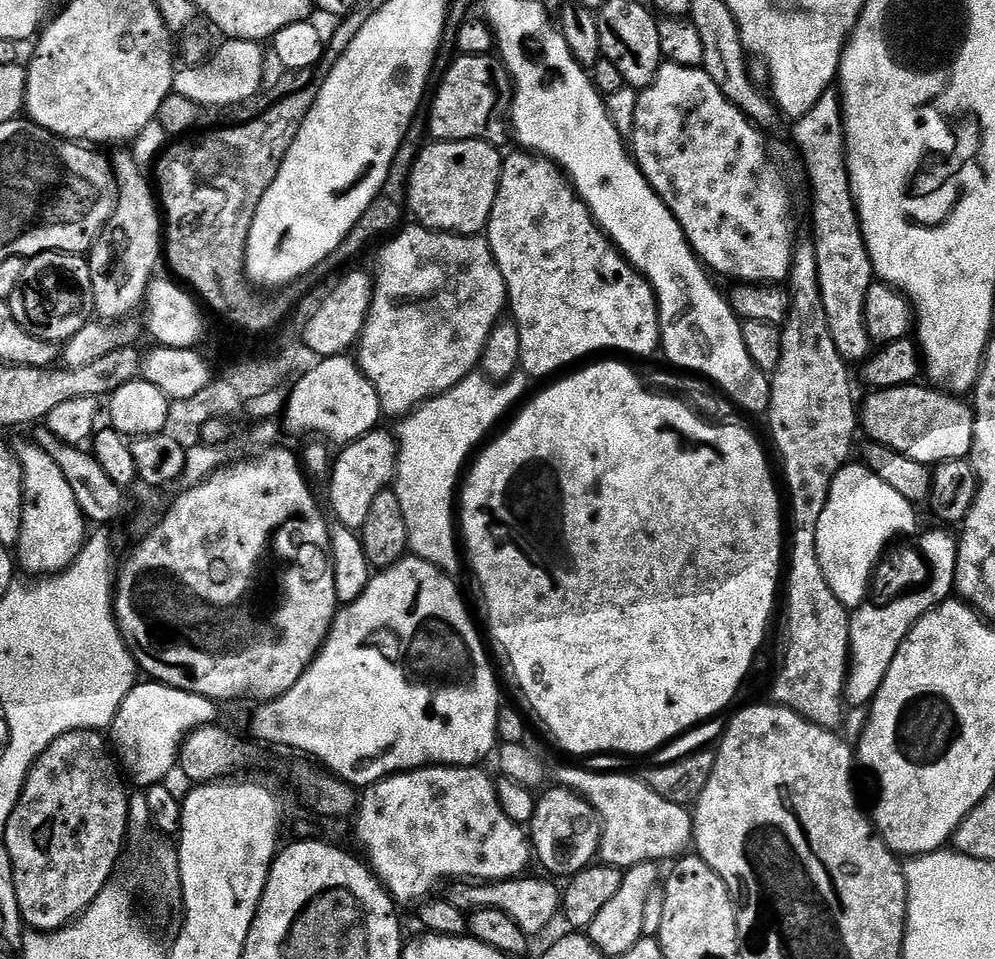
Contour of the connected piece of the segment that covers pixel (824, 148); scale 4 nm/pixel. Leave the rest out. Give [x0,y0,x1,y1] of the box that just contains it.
[794,90,874,362]

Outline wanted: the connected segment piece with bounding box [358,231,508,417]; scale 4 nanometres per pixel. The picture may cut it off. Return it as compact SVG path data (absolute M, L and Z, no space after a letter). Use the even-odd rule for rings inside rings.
M400 231L385 244L380 252L380 269L374 272L372 308L358 341L358 365L373 386L378 386L377 392L382 392L383 411L388 416L403 417L425 400L449 392L475 369L475 364L477 367L481 363L486 342L501 319L500 311L505 311L508 288L501 273L492 276L492 272L460 272L460 264L448 264L444 272L412 270L414 266L404 262L404 236ZM416 336L424 336L422 342L430 342L434 336L438 350L414 350L410 340Z

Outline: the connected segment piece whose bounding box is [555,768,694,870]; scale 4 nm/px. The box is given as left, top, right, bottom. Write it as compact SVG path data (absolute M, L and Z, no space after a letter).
M560 768L555 783L576 792L600 817L599 859L612 868L633 868L649 863L653 859L647 846L656 840L655 859L671 861L685 851L694 840L694 816L683 804L666 802L643 779L632 776L602 776L598 772L587 772L584 768Z

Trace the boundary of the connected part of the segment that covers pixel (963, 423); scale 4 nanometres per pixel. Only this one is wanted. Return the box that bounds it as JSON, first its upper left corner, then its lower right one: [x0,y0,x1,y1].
[860,383,976,466]

